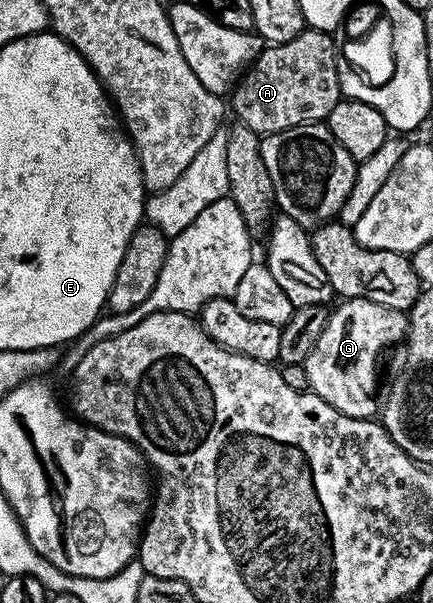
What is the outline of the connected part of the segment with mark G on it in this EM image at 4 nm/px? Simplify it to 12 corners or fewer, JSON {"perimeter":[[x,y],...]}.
{"perimeter":[[352,297],[305,359],[309,392],[349,417],[379,412],[378,356],[403,310]]}

